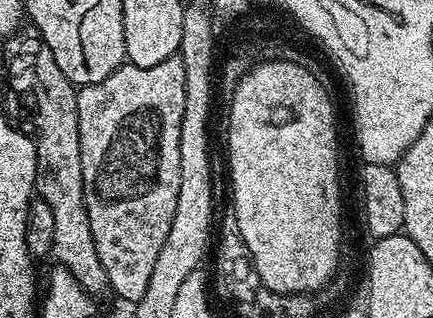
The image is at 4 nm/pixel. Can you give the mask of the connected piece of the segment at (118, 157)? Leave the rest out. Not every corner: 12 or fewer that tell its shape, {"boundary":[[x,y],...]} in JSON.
{"boundary":[[185,65],[78,88],[89,229],[139,299],[181,185]]}

